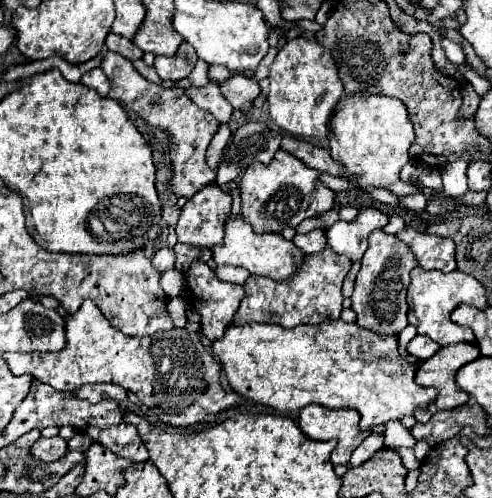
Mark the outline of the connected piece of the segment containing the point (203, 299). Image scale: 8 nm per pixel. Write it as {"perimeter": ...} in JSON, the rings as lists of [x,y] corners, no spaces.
{"perimeter":[[[194,260],[186,272],[186,286],[188,286],[188,296],[190,304],[196,308],[196,312],[202,316],[202,330],[210,340],[216,340],[222,336],[222,330],[232,324],[234,314],[238,312],[238,306],[244,298],[244,288],[240,284],[228,284],[216,278],[214,270],[208,268],[206,262]]]}

